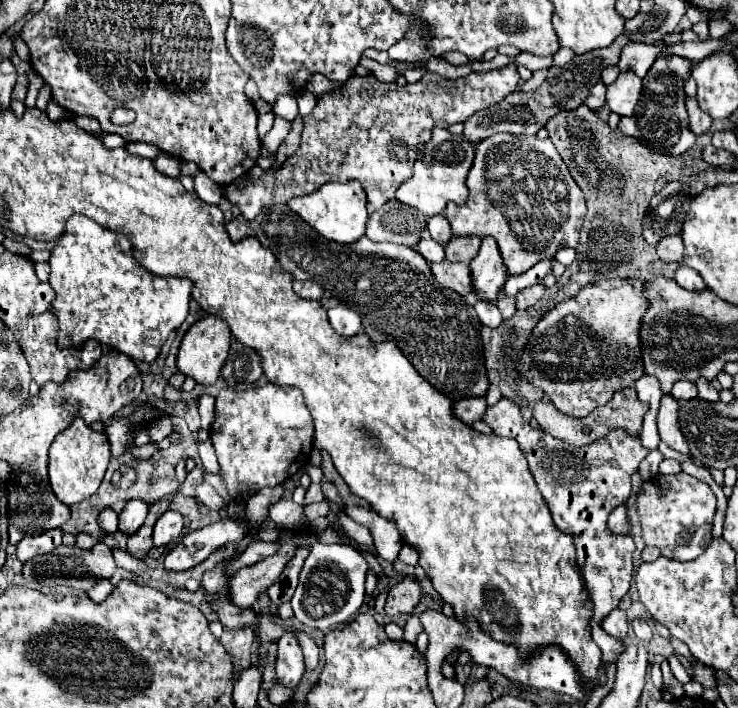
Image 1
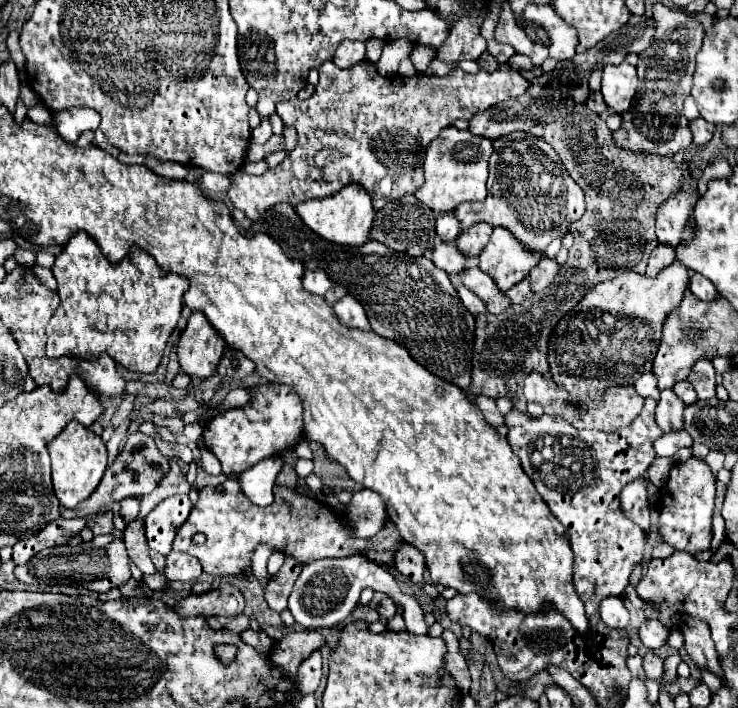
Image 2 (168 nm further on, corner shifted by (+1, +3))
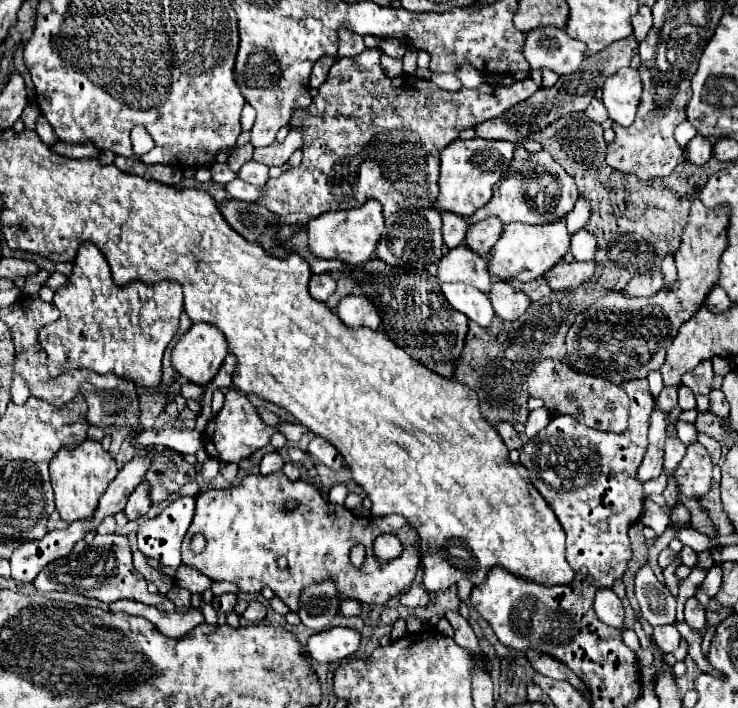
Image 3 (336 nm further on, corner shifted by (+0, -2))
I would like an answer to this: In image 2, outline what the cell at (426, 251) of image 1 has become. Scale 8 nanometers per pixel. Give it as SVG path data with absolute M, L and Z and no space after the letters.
M442 242L442 244L434 246L434 250L432 250L432 262L438 268L446 270L448 274L458 274L464 268L466 258L456 250L454 244L444 244Z

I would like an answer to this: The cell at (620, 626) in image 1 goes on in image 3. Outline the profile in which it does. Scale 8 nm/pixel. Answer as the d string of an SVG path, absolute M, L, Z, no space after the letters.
M599 589L593 601L593 609L597 617L611 625L611 627L621 627L623 625L623 605L621 599L613 593L613 589Z

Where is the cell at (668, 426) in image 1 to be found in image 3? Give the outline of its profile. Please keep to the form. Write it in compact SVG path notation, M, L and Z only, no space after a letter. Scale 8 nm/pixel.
M663 387L663 391L659 393L657 403L665 413L669 413L677 405L677 389L679 387Z

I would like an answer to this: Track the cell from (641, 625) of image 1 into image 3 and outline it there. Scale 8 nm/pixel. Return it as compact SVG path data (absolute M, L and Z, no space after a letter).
M675 625L655 627L653 637L655 637L655 643L657 643L665 653L673 653L673 651L679 647L679 641L681 641L681 635L679 635L679 631L677 631Z

